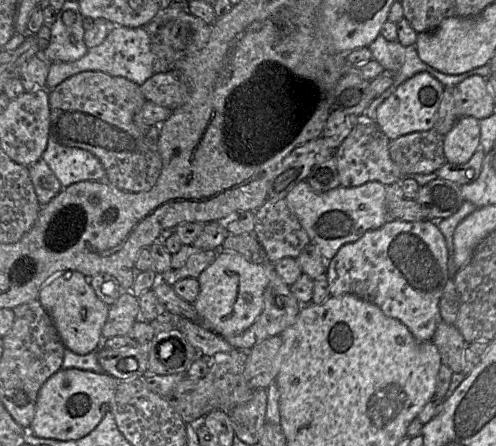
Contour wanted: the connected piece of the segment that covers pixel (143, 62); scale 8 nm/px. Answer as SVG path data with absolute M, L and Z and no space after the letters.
M111 25L104 41L87 50L80 59L73 62L52 62L49 64L47 89L53 89L67 78L83 71L100 71L111 76L126 78L139 86L157 72L155 54L151 48L149 33L145 27L125 27Z

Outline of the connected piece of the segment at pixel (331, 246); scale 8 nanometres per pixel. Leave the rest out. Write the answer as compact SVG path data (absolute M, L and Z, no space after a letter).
M304 180L290 190L285 200L307 232L310 243L317 246L325 260L330 261L344 244L357 241L365 232L378 229L390 220L385 197L386 187L377 181L369 181L358 187L339 186L316 193Z

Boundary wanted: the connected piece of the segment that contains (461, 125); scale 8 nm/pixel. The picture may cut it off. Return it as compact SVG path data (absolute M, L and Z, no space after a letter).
M471 116L460 117L451 130L443 136L443 153L446 163L468 162L480 145L480 125Z

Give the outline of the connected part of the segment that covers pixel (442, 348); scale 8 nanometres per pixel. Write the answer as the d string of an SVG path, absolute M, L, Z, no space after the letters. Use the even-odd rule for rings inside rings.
M442 320L431 341L437 347L442 363L454 373L461 373L464 366L463 352L466 341L455 325L447 324Z

